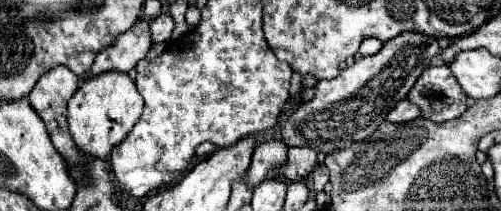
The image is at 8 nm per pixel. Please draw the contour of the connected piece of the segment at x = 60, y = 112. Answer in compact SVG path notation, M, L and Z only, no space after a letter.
M58 66L58 68L52 68L50 72L46 72L46 76L42 76L42 78L38 80L38 84L34 86L34 90L32 90L30 96L28 96L30 106L38 112L38 116L40 116L42 122L46 124L46 130L48 130L48 134L50 134L52 144L56 146L56 150L58 150L60 154L64 154L64 156L68 158L70 164L82 162L82 158L80 158L80 154L78 154L78 150L76 150L76 144L74 144L74 140L72 140L72 136L70 136L68 122L66 122L66 120L68 120L68 116L66 116L66 104L68 104L70 96L76 92L76 88L78 88L78 76L74 76L74 72L70 72L70 68Z

